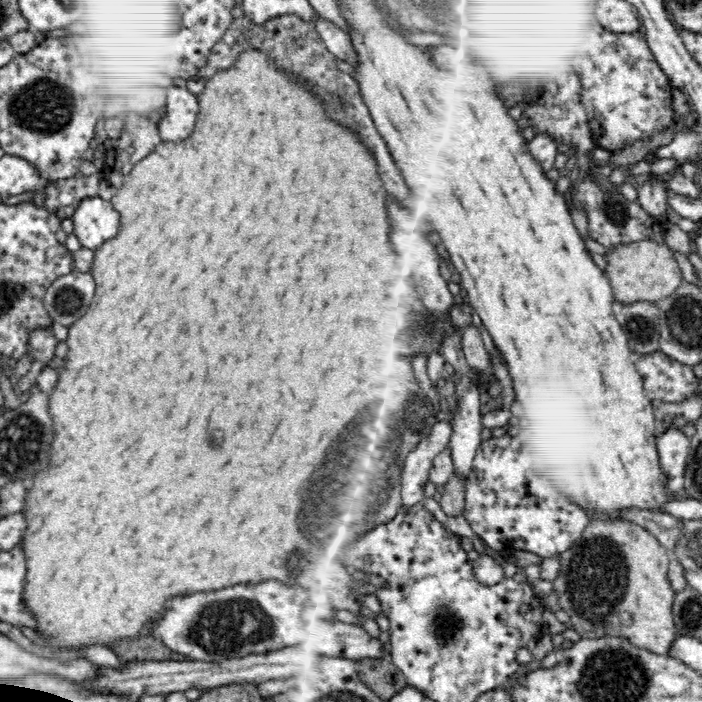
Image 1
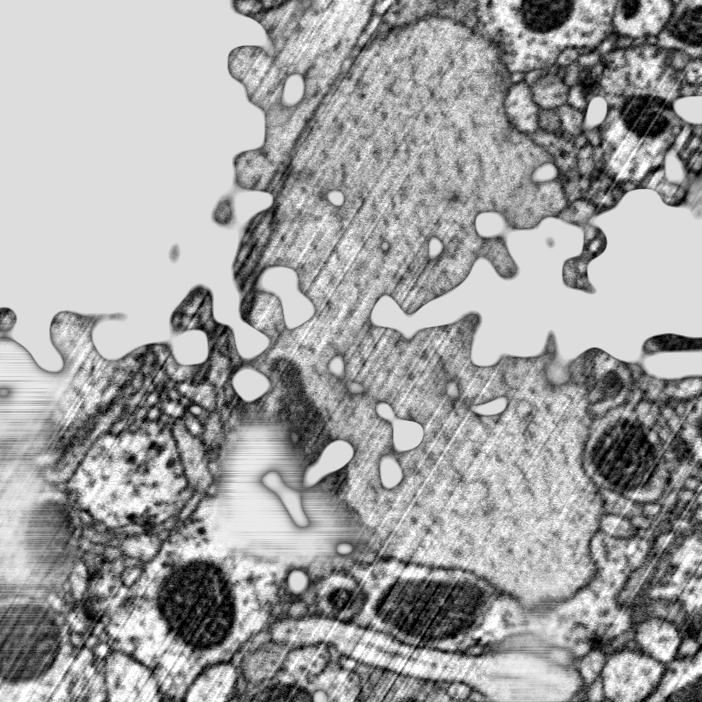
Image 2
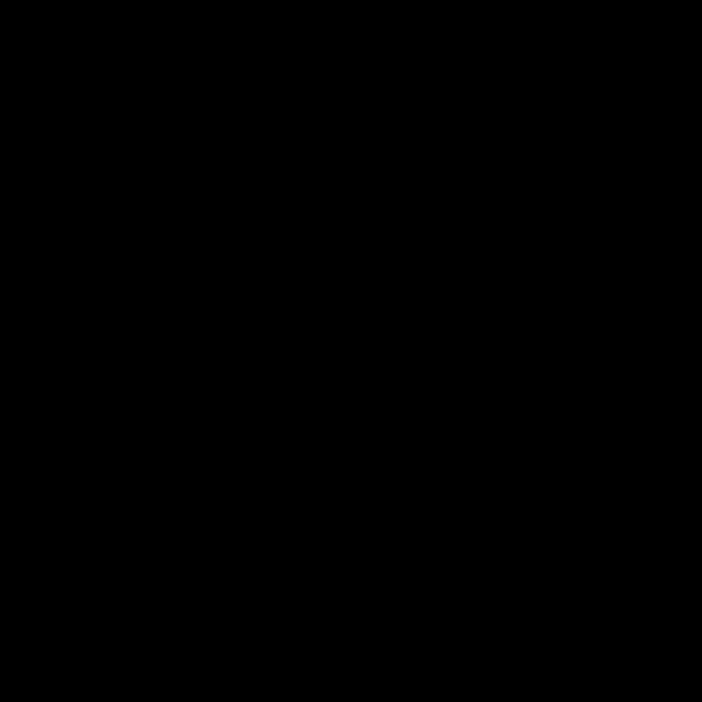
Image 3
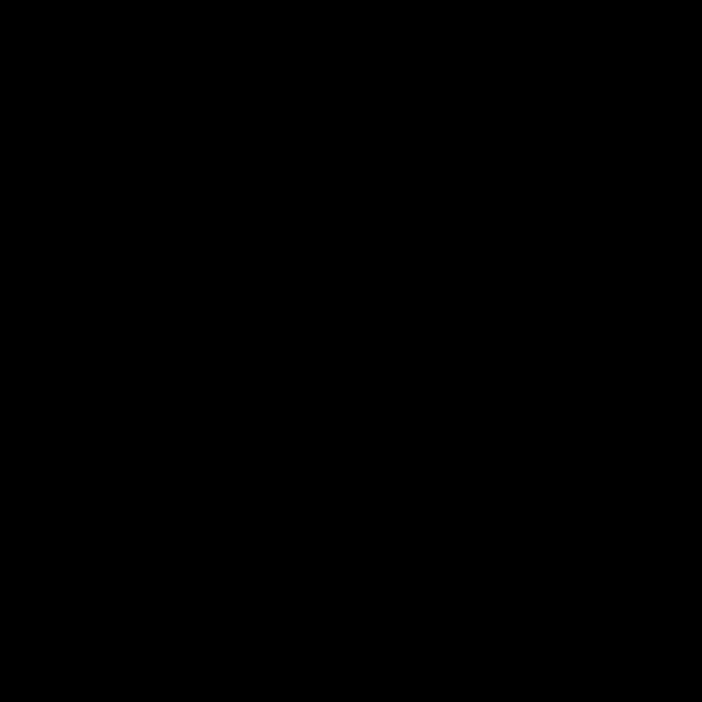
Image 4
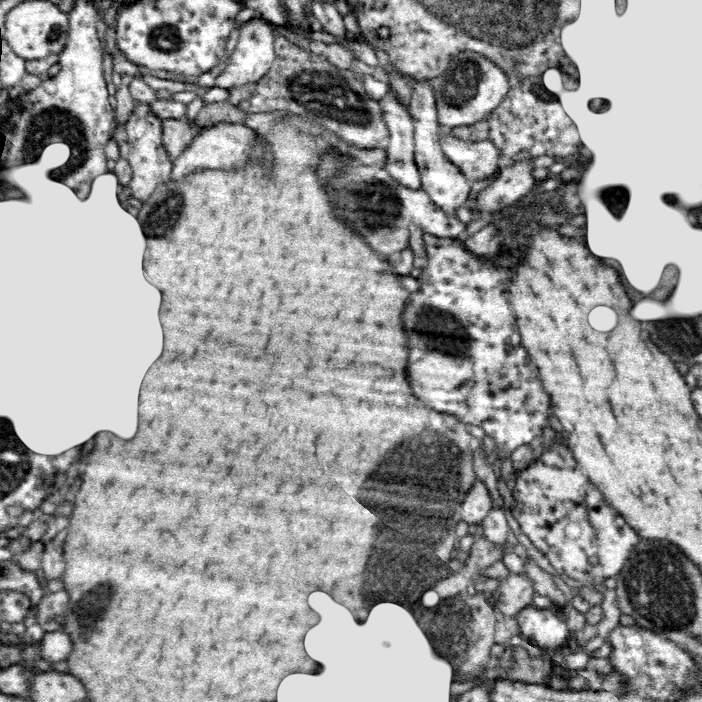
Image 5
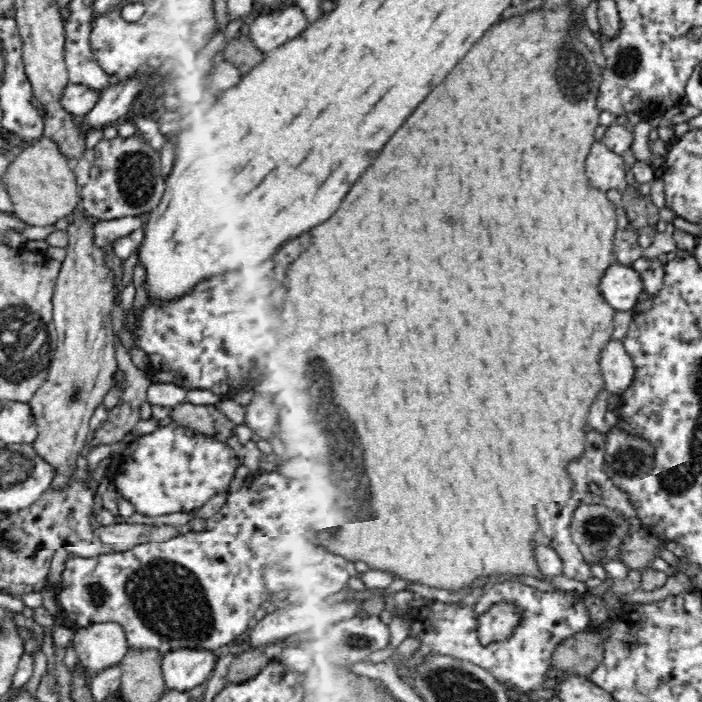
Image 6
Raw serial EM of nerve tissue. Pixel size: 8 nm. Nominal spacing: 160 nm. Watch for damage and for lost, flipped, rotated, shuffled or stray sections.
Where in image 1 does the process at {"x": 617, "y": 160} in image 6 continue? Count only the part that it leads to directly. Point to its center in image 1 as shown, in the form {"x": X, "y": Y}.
{"x": 179, "y": 119}

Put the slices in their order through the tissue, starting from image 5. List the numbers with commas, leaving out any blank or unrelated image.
5, 1, 2, 6

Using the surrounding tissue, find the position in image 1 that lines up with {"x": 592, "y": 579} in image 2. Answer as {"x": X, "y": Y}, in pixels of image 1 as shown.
{"x": 48, "y": 571}

